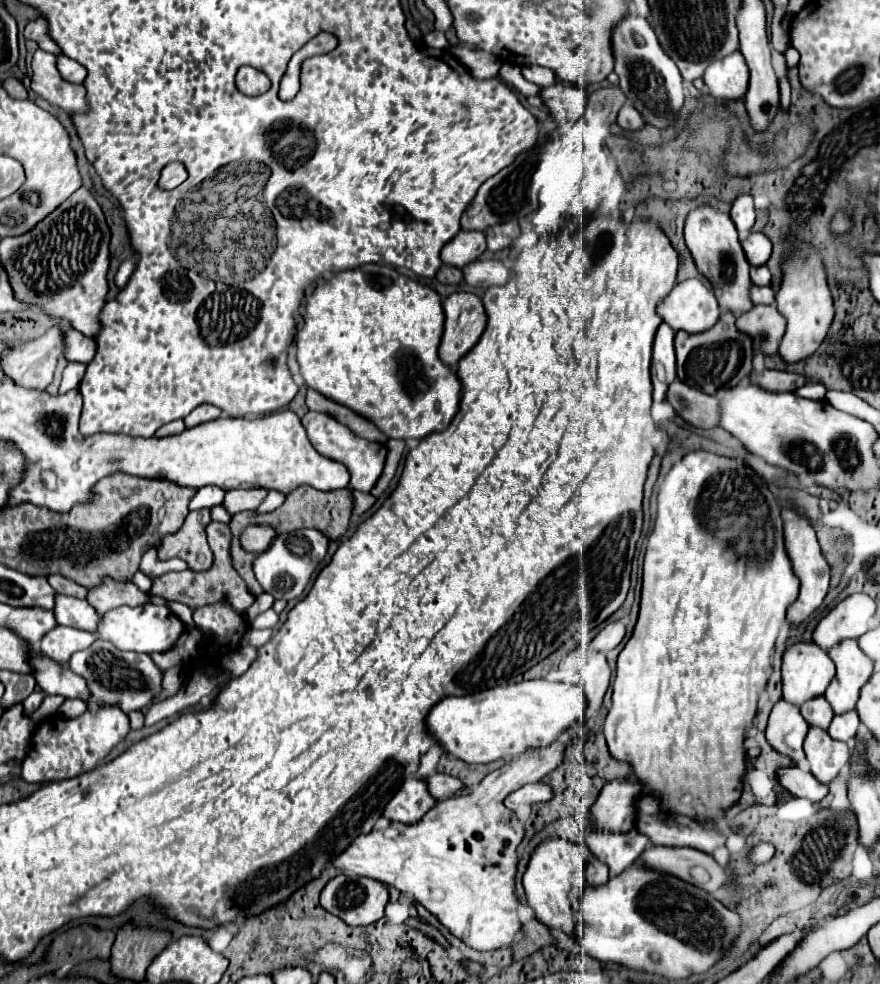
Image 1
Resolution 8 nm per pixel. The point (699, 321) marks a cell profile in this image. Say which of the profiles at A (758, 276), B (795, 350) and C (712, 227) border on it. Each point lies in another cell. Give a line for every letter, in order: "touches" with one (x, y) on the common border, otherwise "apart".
A: apart
B: apart
C: touches (715, 296)

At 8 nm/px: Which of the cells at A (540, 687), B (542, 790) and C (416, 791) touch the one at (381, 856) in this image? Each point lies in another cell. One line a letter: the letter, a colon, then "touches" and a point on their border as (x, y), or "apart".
A: touches (565, 728)
B: touches (511, 792)
C: touches (417, 820)

